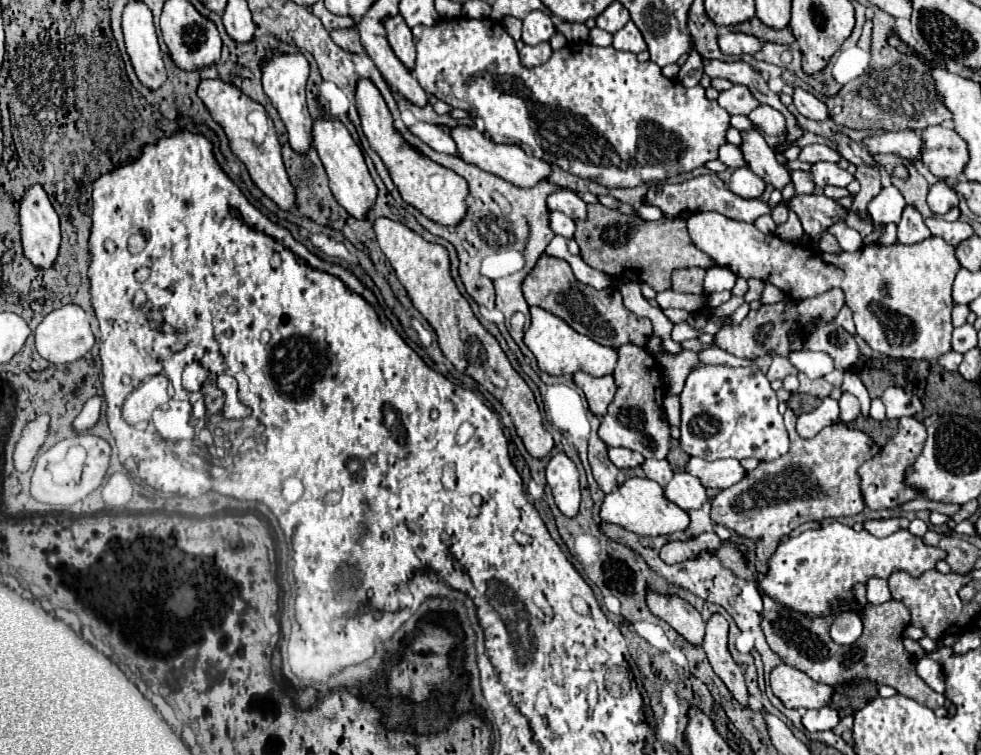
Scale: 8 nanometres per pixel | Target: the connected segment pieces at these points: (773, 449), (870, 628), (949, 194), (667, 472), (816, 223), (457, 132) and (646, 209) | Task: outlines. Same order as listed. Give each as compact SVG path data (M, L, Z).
M700 362L700 366L690 372L686 386L680 394L680 402L682 402L680 446L690 456L700 456L704 460L718 460L718 458L776 460L790 450L790 438L784 428L782 414L778 412L776 392L770 388L768 378L754 364L730 368L730 366L708 366Z
M764 596L764 612L762 612L762 630L770 648L790 666L806 672L812 680L824 682L828 686L836 686L848 682L852 678L872 680L876 684L886 684L896 688L902 696L912 698L930 710L944 706L944 694L934 692L918 674L916 674L916 658L904 648L902 632L910 624L910 612L902 602L890 600L880 606L866 606L862 616L864 632L862 636L850 644L840 646L830 638L830 624L834 616L826 618L808 618L798 614L772 598Z
M940 180L934 186L930 186L928 204L934 214L938 214L938 216L946 214L950 208L958 206L958 192L952 186L948 186L944 180Z
M650 458L650 460L646 460L646 462L642 464L642 468L644 468L646 476L648 476L650 480L658 482L660 486L666 486L666 484L670 482L670 478L674 476L668 460L654 460L654 458Z
M824 194L816 196L794 196L790 202L792 210L802 220L804 232L808 236L816 236L824 230L828 230L838 220L846 220L848 208L840 206L836 200L826 198Z
M448 128L448 132L452 134L454 142L458 144L458 154L464 162L474 164L474 166L482 168L484 172L490 172L490 174L494 174L494 176L498 176L518 188L532 188L552 174L550 164L546 164L534 156L528 156L520 146L496 144L496 142L492 142L490 136L478 132L476 128Z
M650 204L638 206L638 216L640 216L642 220L662 220L662 218L666 218L666 216L662 214L662 210L658 210L656 206L650 206Z

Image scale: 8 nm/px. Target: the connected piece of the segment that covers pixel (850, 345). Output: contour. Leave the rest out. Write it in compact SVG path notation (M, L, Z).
M838 324L818 326L818 330L808 336L806 346L816 352L826 352L834 360L836 370L840 370L840 372L848 372L860 356L854 336L850 336Z

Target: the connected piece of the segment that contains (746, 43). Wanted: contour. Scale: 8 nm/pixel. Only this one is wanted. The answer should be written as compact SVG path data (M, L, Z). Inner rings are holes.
M722 32L718 36L718 48L722 54L754 54L762 48L762 42L742 32Z

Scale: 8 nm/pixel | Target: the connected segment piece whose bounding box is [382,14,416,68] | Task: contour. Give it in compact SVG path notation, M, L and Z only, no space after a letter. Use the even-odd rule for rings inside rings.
M396 14L396 16L384 18L382 24L384 24L384 28L386 28L388 42L390 42L392 50L394 50L394 54L396 54L408 68L412 68L412 66L414 66L414 60L416 60L416 46L414 46L412 32L410 32L410 28L406 26L404 18L402 18L400 14Z

